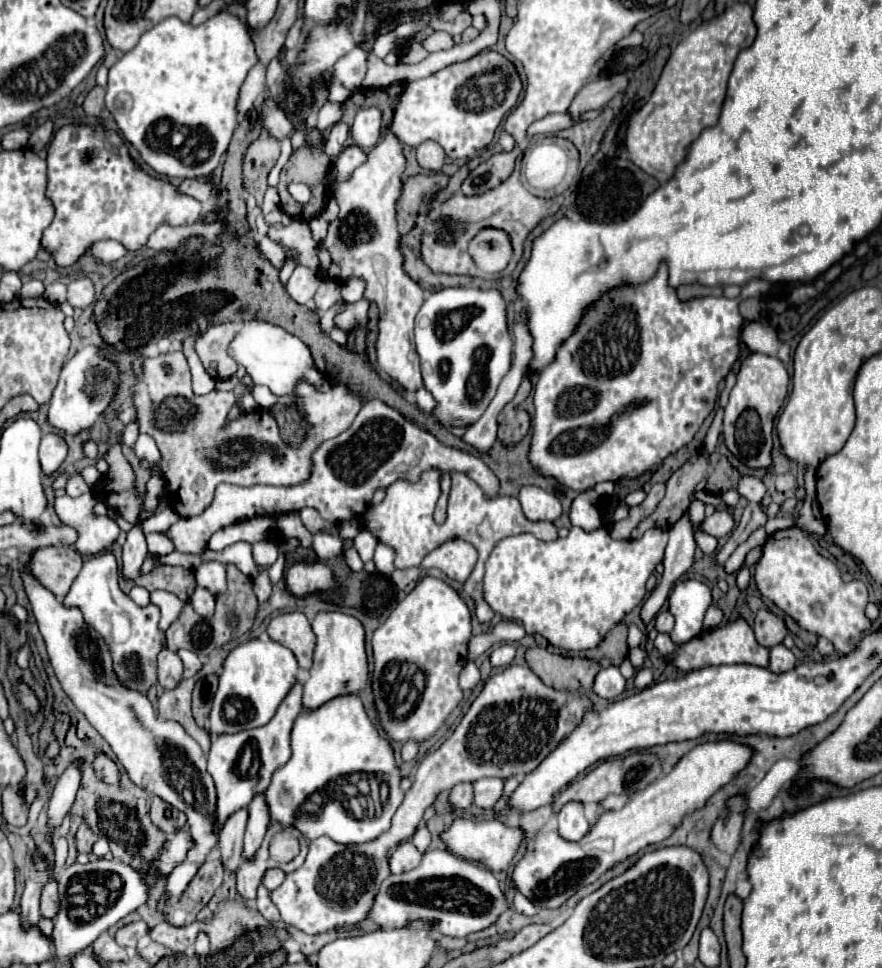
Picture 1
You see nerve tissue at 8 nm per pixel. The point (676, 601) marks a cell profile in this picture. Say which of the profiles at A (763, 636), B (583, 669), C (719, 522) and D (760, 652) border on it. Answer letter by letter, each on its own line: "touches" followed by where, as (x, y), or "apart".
A: apart
B: apart
C: apart
D: touches (683, 642)

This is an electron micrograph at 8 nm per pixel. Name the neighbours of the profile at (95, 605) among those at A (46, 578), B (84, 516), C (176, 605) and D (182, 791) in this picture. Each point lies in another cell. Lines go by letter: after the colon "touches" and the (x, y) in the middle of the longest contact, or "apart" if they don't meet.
A: touches (74, 579)
B: touches (95, 554)
C: touches (159, 617)
D: touches (106, 644)

